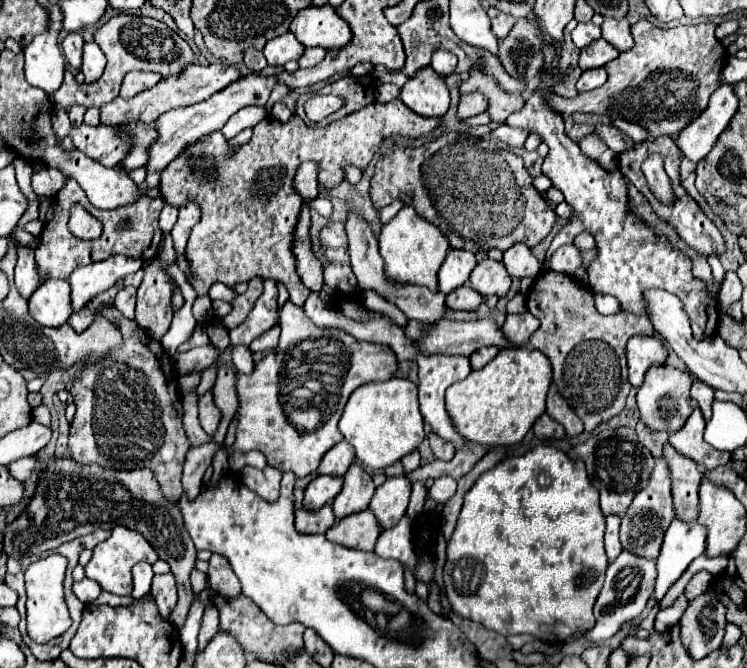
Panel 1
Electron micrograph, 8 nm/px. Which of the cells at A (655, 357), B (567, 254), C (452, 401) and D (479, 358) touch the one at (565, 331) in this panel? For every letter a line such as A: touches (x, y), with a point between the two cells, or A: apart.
A: touches (626, 355)
B: touches (561, 272)
C: touches (547, 359)
D: apart

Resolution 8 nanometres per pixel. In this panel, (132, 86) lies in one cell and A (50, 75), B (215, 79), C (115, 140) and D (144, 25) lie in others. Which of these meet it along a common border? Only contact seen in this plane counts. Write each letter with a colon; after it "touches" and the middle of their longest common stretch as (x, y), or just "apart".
A: apart
B: touches (139, 92)
C: apart
D: touches (137, 70)

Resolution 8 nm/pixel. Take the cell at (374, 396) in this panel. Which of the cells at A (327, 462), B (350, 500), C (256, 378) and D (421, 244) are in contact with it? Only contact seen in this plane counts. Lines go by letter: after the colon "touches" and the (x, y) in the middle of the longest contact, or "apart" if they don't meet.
A: touches (352, 448)
B: touches (362, 465)
C: touches (349, 396)
D: apart

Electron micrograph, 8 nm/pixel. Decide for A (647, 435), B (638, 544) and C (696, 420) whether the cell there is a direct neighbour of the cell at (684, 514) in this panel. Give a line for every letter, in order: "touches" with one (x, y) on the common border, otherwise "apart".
A: touches (662, 448)
B: touches (670, 485)
C: touches (685, 455)

